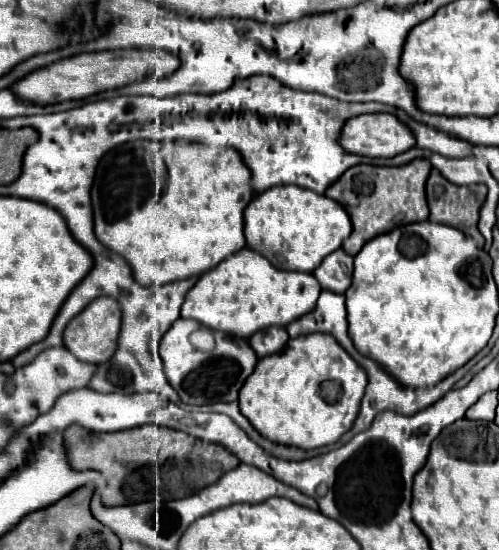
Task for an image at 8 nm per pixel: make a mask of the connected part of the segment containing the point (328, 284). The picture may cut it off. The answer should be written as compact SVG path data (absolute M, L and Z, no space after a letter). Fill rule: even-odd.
M340 248L338 252L326 256L326 260L314 270L314 276L318 276L318 282L322 284L324 290L344 294L352 282L352 270L354 258Z

